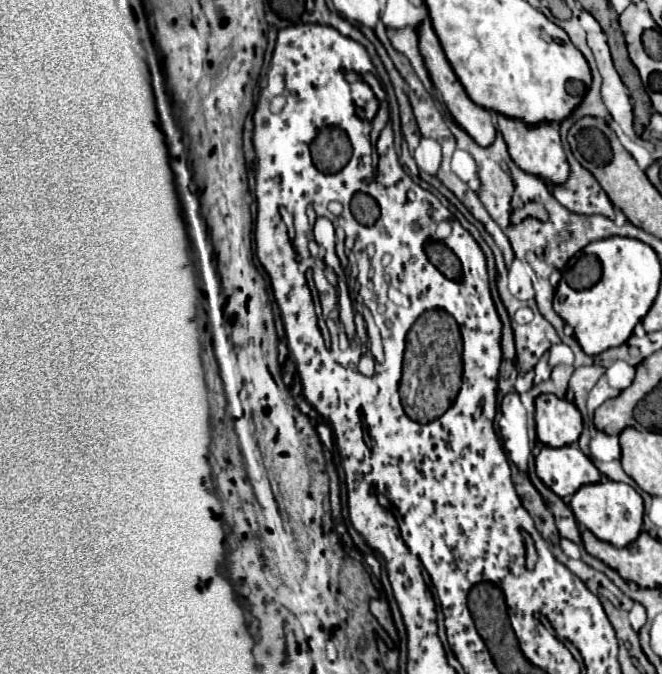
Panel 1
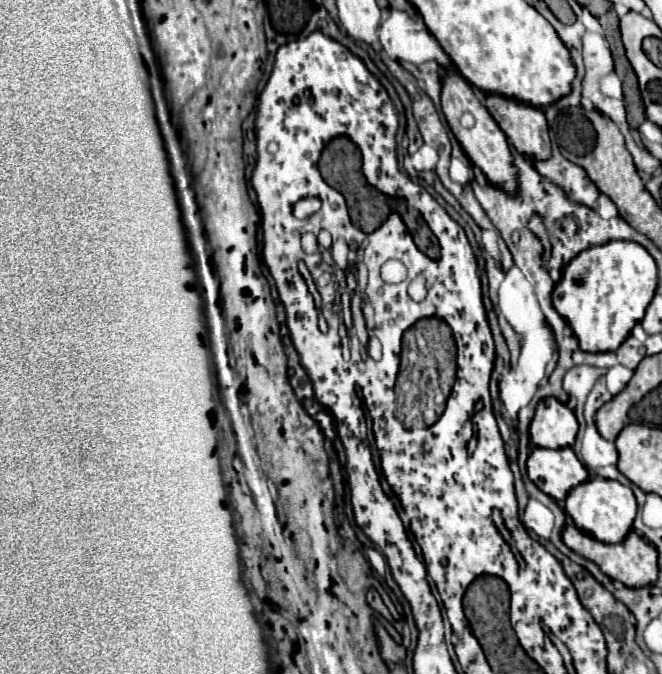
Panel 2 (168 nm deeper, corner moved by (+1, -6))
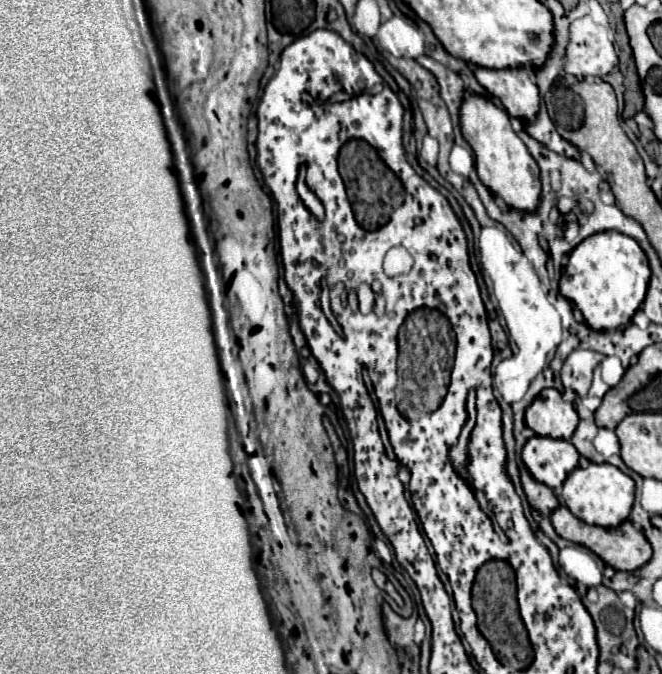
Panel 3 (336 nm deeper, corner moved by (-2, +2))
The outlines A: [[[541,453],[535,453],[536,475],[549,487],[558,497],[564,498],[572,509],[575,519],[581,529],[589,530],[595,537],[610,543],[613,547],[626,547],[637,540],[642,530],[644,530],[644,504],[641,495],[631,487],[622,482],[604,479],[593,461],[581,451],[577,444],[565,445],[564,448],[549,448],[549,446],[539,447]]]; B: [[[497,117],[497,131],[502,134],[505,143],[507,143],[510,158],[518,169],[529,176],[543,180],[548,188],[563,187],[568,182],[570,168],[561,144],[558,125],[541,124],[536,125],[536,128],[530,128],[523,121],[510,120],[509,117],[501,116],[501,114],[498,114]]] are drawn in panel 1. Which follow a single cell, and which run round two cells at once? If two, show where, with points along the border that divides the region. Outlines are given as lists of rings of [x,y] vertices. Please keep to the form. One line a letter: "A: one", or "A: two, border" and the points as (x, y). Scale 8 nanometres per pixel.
A: two, border (603, 479), (581, 486), (568, 500)
B: one

